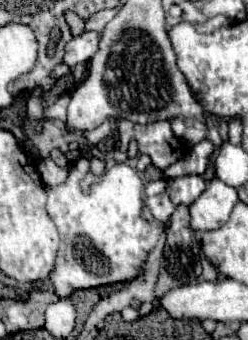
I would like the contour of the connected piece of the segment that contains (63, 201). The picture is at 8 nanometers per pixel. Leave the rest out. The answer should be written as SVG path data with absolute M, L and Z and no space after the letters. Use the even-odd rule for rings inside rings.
M80 157L70 167L70 177L62 185L46 188L46 211L60 233L58 259L54 263L54 271L50 273L50 281L58 297L68 297L70 291L76 289L126 283L140 277L144 273L148 255L164 231L164 225L146 221L142 217L144 183L140 181L136 169L124 163L108 169L100 183L90 185L88 193L84 193L76 203L74 189L80 187L80 181L90 171L88 167L88 159ZM86 235L90 235L90 239L86 239ZM100 261L104 261L104 265Z

